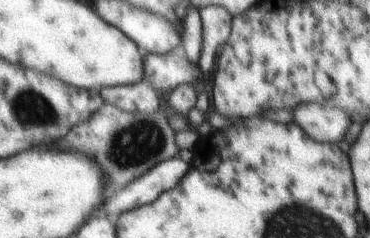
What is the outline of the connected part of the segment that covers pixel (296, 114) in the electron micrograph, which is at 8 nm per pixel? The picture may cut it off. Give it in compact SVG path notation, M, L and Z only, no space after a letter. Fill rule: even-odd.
M317 103L299 105L293 111L293 121L313 137L313 141L335 143L345 135L349 119L345 111L335 107L321 107Z

